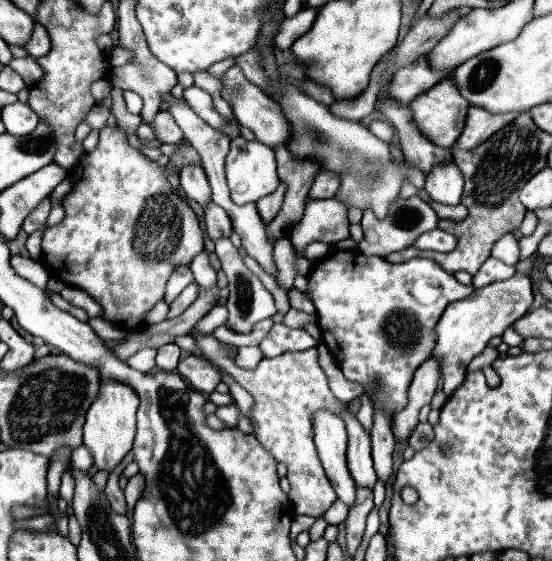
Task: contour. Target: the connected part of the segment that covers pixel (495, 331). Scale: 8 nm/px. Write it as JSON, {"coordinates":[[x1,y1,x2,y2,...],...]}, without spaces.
{"coordinates":[[514,274,512,278,504,282,492,282,486,288,476,288,474,294,470,294,468,298,446,306,444,314,434,326,436,346,430,356,440,362,440,378,442,378,446,396,450,396,452,390,462,384,466,376,466,366,470,364,470,360,476,354,480,354,494,336,502,336,502,332,510,324,514,324,520,316,524,316,530,310,530,304,532,304,530,276]]}

